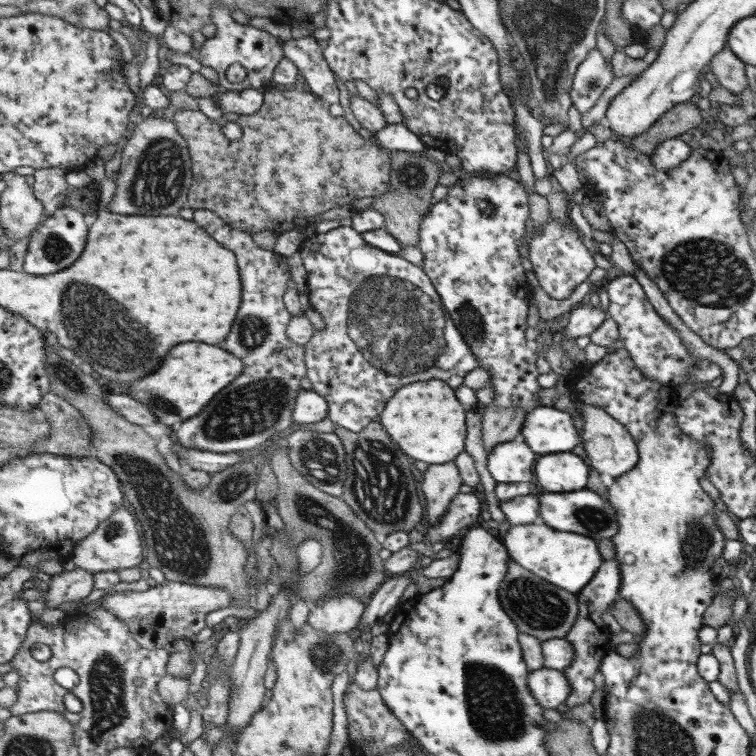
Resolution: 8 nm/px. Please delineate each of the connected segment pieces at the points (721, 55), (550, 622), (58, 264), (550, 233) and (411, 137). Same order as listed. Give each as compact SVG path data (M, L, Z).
M726 46L717 51L708 62L710 73L718 84L736 95L747 86L742 63Z
M511 560L502 590L499 592L506 611L518 625L521 633L527 633L545 642L553 638L566 638L577 622L580 606L578 595L566 589L551 585L550 582L523 568Z
M67 206L60 208L55 214L46 217L39 229L32 233L24 257L23 271L35 276L45 276L69 268L86 250L89 235L89 224L85 222L82 211Z
M553 214L546 225L532 236L528 250L528 264L539 280L539 286L546 294L557 300L568 299L580 284L589 278L596 277L591 272L595 266L591 252L585 248L581 232L569 219L561 223Z
M405 123L387 125L374 134L379 144L389 151L405 151L422 154L427 149L426 144L418 134L415 134Z

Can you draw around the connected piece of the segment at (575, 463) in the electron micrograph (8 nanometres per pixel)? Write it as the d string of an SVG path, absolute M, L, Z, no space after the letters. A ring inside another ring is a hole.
M573 452L541 455L535 466L537 490L547 493L584 490L591 470L589 462Z

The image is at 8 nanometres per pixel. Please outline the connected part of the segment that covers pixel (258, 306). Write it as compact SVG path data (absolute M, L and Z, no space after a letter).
M194 210L193 214L197 224L203 224L203 228L239 256L239 268L243 272L243 308L239 310L239 320L235 320L227 344L219 346L227 348L227 352L235 352L245 364L245 372L225 387L218 398L211 400L201 414L176 427L177 442L185 450L251 453L262 444L267 445L273 434L293 425L298 396L303 390L301 380L308 376L306 348L295 344L287 332L293 316L285 308L283 296L289 288L291 272L283 256L261 248L247 230L229 226L213 211Z

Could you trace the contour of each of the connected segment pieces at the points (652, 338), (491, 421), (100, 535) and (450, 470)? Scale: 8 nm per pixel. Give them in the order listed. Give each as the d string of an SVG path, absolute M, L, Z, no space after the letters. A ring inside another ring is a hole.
M619 273L608 281L605 292L609 301L607 318L618 324L618 339L621 340L622 348L629 352L639 371L650 377L651 381L678 387L685 382L708 383L721 376L721 369L716 364L707 359L695 360L690 355L679 333L655 312L635 277Z
M489 404L481 418L484 450L490 453L499 444L518 440L527 415L523 407L505 408Z
M128 504L121 505L109 520L105 520L97 531L82 541L76 552L71 556L76 567L95 574L142 567L141 562L145 561L145 550L143 550L141 538L144 534L139 532L137 517L127 510L127 506Z
M455 461L428 466L421 488L427 500L428 528L444 522L445 515L451 512L452 502L463 485L461 472Z

